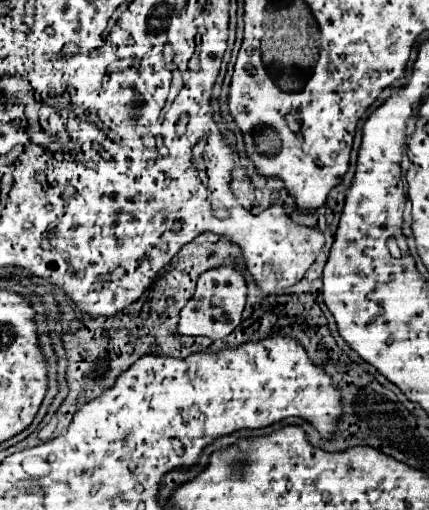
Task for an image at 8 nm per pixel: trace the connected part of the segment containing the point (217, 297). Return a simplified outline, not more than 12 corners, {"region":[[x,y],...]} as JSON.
{"region":[[236,263],[208,269],[180,311],[180,335],[224,339],[240,323]]}

